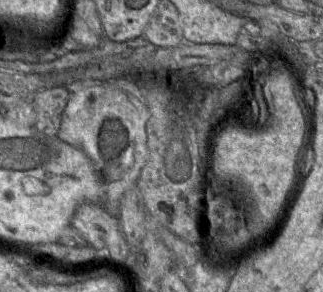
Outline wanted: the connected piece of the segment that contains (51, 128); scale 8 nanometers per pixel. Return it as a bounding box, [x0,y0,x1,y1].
[34,86,69,136]

